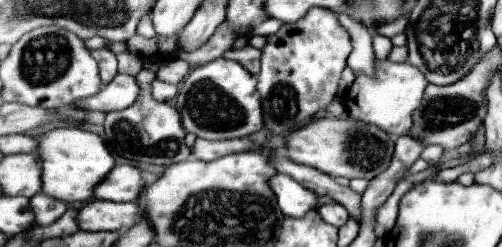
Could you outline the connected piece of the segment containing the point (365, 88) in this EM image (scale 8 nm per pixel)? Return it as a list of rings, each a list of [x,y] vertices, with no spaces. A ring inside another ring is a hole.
[[[377,60],[373,76],[357,76],[347,98],[345,106],[353,120],[363,120],[369,124],[375,124],[383,128],[389,134],[403,136],[411,128],[411,112],[419,108],[419,102],[423,100],[423,92],[427,88],[425,76],[415,70],[409,62],[395,64],[389,60]]]

